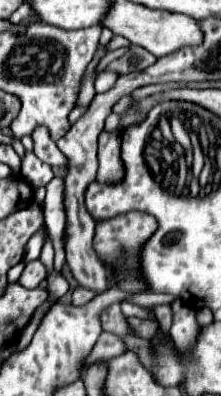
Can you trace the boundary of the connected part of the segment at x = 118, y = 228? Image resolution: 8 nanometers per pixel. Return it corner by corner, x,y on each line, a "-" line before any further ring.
126,212
118,214
114,218
96,220
96,236
94,236
94,250
100,258
100,262
112,270
116,288
122,288
130,294
146,292
148,284
140,272
140,254
144,244
152,238
152,234
158,230
158,222
154,216
146,212

